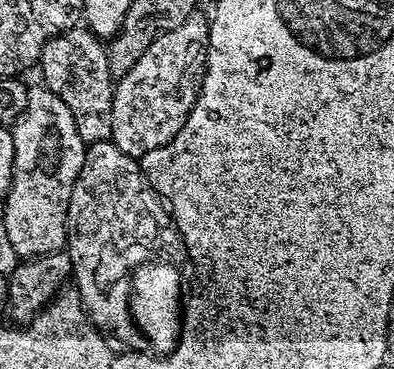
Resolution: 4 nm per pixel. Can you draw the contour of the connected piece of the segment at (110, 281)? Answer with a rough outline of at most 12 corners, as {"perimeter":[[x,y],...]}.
{"perimeter":[[87,145],[65,249],[90,321],[143,345],[136,268],[171,229],[139,159]]}

